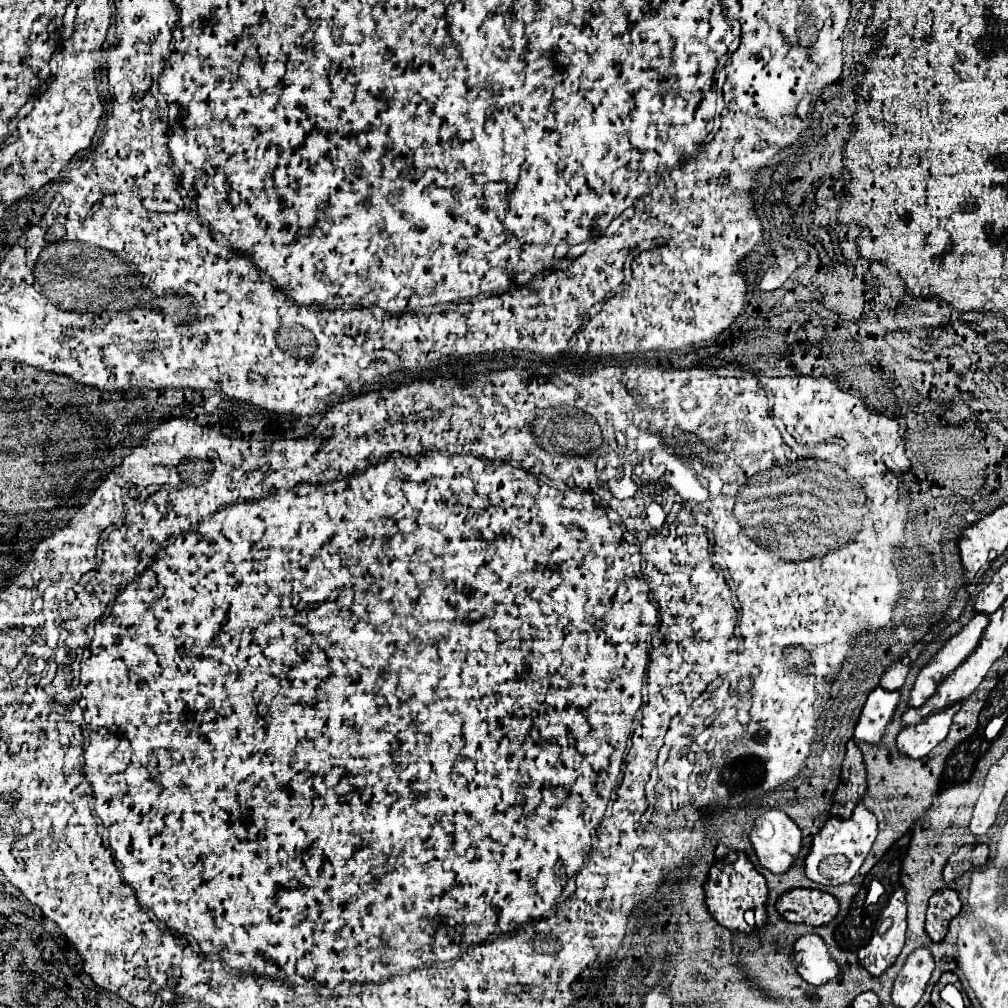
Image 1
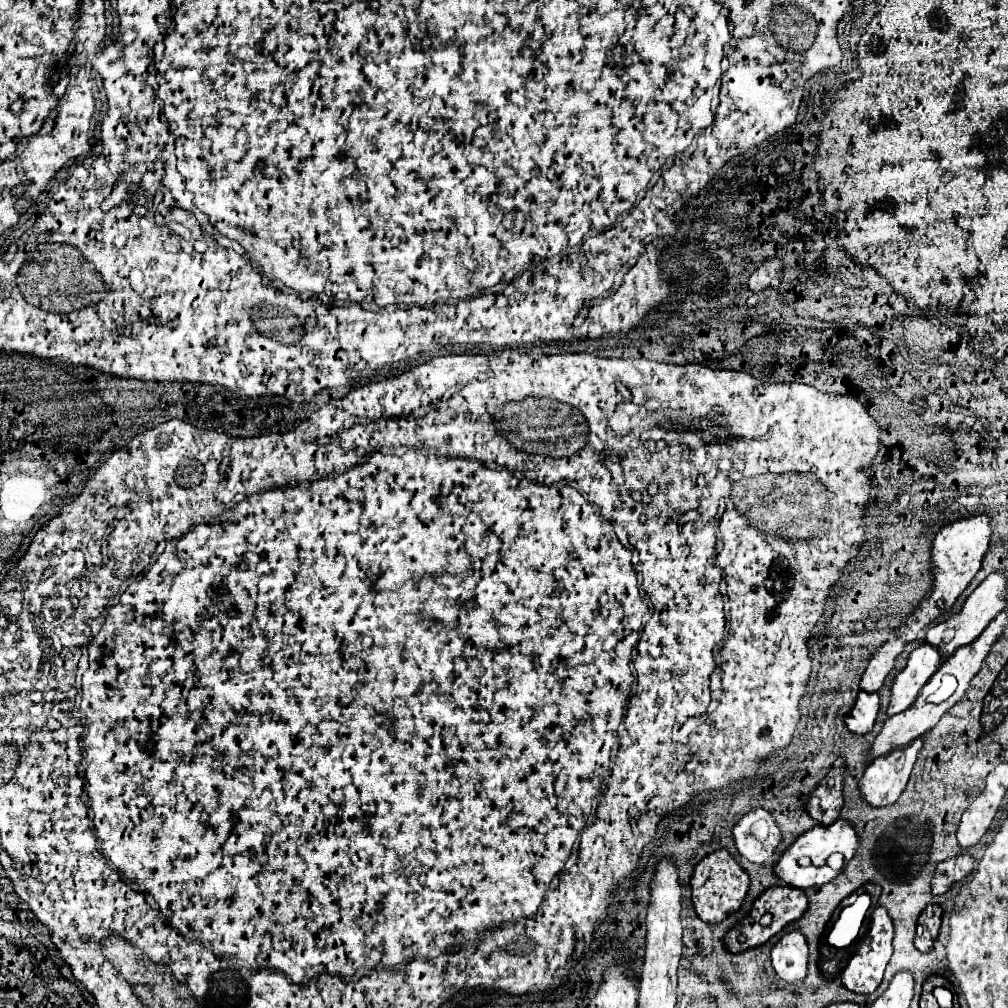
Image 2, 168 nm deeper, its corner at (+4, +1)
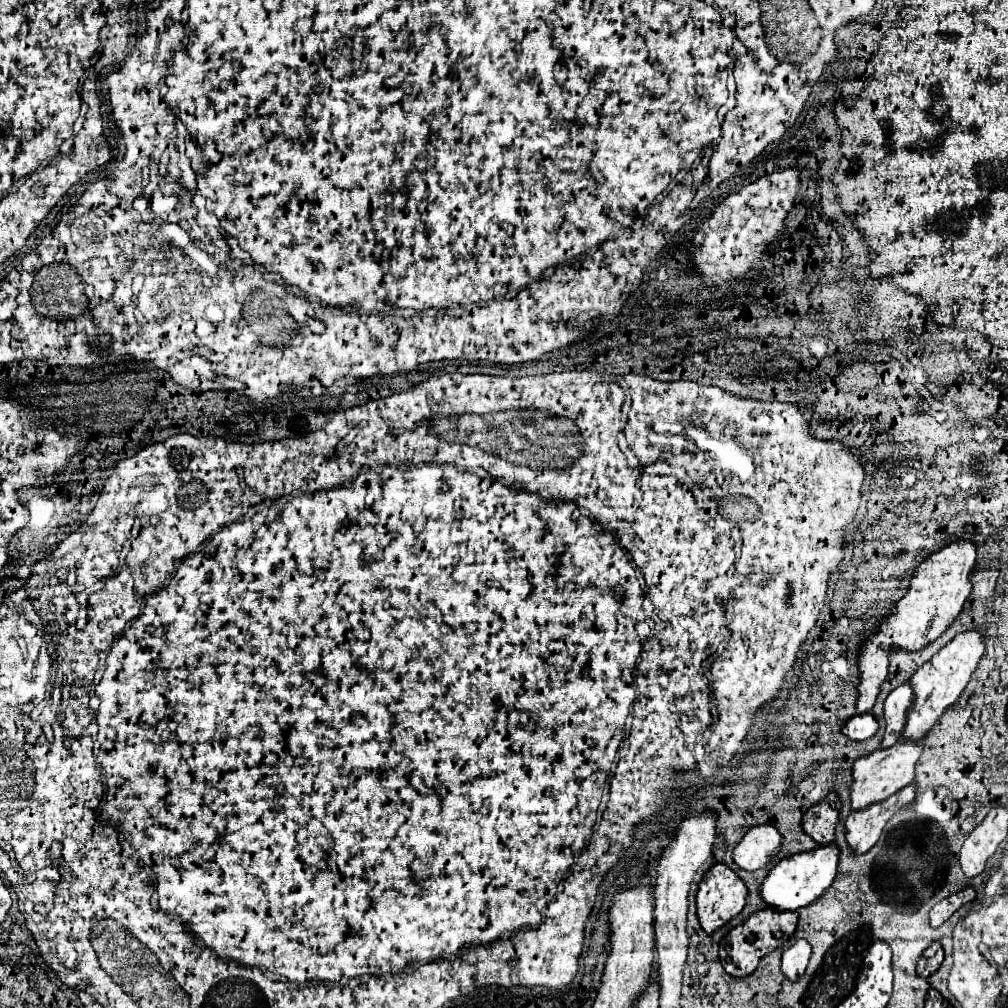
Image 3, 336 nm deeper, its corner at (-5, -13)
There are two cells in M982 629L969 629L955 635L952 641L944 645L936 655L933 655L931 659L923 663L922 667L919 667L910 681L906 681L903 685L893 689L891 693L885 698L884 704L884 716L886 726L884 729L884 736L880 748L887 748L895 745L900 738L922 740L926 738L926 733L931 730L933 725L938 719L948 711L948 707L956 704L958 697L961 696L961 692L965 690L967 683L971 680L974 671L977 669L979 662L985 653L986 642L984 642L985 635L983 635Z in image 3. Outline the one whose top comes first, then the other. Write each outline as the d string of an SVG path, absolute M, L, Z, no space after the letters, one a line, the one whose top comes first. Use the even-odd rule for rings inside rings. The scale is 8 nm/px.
M969 629L955 635L952 641L944 645L936 655L933 655L931 659L923 663L922 667L919 667L910 679L912 690L915 694L915 700L913 706L907 712L907 721L905 722L905 728L903 729L901 738L922 740L926 738L926 733L931 730L933 725L938 719L948 711L948 707L956 704L958 697L961 696L961 692L965 690L967 683L971 680L974 671L977 669L979 662L985 653L986 642L984 642L985 635L983 635L982 629Z
M910 681L893 689L885 698L884 716L886 726L880 748L887 748L900 741L905 722L907 721L907 712L913 706L915 694L912 690Z

